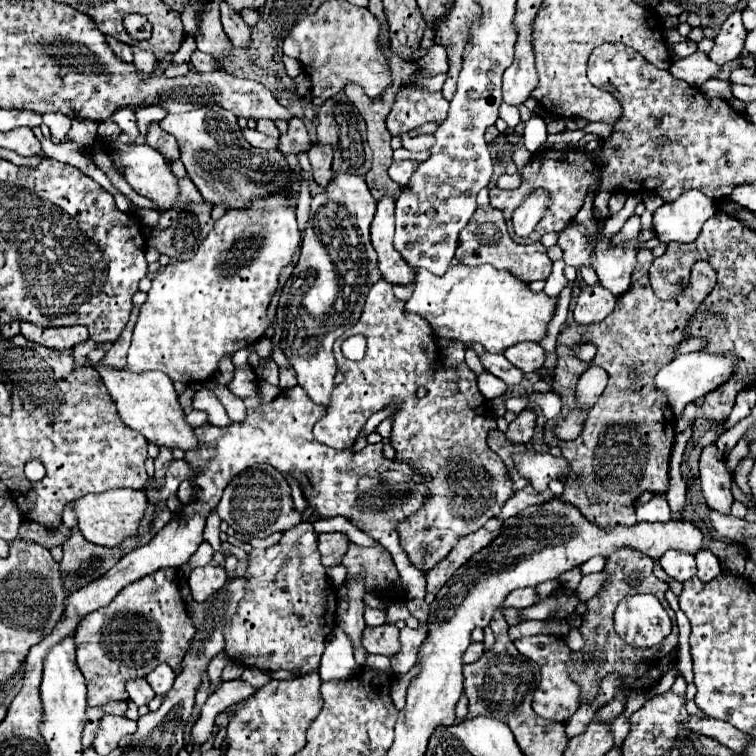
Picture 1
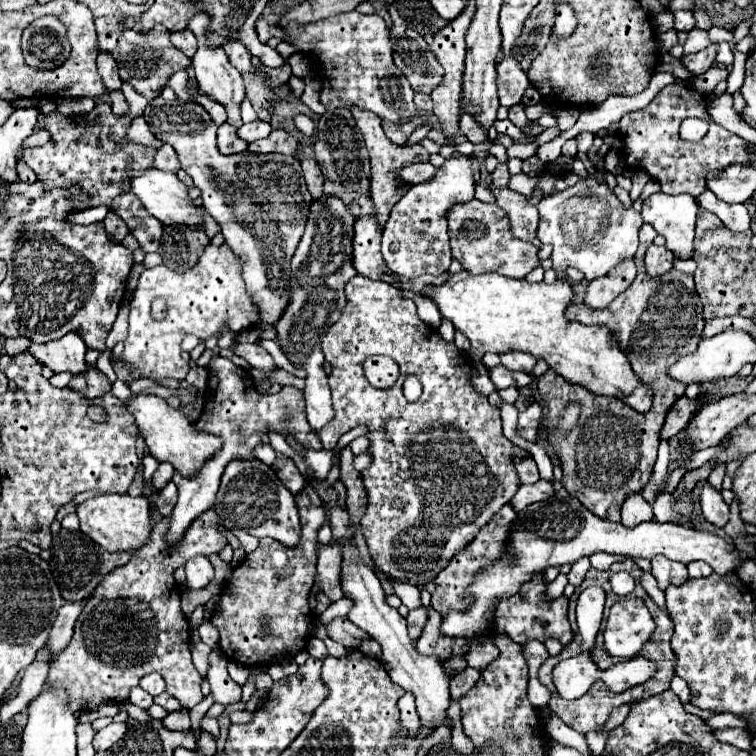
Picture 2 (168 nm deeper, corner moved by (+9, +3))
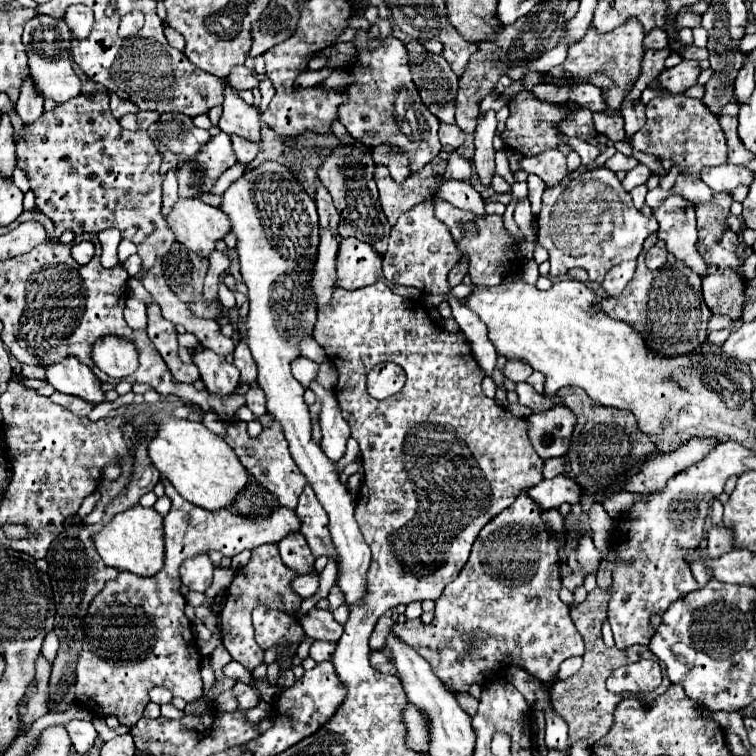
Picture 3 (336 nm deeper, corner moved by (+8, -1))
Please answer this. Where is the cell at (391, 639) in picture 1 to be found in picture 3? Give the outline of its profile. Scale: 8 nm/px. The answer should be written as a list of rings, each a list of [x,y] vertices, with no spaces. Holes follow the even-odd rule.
[[[311,609],[305,617],[299,619],[301,627],[305,629],[305,635],[313,639],[325,639],[325,641],[339,641],[343,633],[343,625],[333,619],[333,615],[325,609]]]

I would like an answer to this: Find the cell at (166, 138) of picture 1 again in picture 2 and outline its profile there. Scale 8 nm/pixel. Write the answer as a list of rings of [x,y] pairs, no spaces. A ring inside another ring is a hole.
[[[164,143],[158,153],[156,153],[156,159],[154,159],[154,167],[160,169],[160,171],[170,171],[170,173],[176,173],[180,169],[180,163],[178,163],[178,157],[174,153],[174,149]]]

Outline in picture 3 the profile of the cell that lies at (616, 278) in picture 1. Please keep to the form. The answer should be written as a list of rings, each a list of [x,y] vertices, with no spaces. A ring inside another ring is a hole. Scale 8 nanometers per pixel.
[[[599,167],[581,173],[565,187],[547,187],[537,227],[537,243],[549,253],[551,277],[561,277],[569,269],[581,267],[589,273],[589,281],[601,283],[613,265],[639,257],[647,235],[657,231],[657,221],[635,209],[631,195],[621,187],[613,171]]]

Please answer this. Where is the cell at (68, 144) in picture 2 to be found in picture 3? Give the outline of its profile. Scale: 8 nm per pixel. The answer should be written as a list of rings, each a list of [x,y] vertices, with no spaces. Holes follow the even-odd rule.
[[[105,91],[81,93],[69,103],[59,103],[53,111],[43,113],[33,125],[25,127],[23,137],[15,137],[17,163],[33,185],[37,209],[55,223],[57,237],[67,229],[75,235],[99,233],[107,227],[119,229],[125,239],[137,245],[137,255],[143,259],[143,267],[149,269],[143,285],[161,307],[163,317],[175,325],[181,323],[203,347],[229,355],[235,351],[235,345],[229,337],[221,335],[219,323],[193,317],[163,279],[161,261],[175,237],[161,215],[161,155],[147,135],[147,127],[157,119],[157,113],[145,111],[139,129],[127,131],[111,115]]]

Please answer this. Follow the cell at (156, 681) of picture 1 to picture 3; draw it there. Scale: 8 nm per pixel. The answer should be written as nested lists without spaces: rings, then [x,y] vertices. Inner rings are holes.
[[[153,687],[153,689],[149,691],[149,697],[151,697],[153,703],[159,703],[159,705],[163,705],[163,703],[171,703],[171,699],[173,699],[171,691],[165,689],[165,687]]]

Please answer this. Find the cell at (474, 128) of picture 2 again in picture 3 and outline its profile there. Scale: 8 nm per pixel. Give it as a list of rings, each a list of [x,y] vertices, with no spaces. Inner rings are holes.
[[[441,125],[439,127],[439,141],[443,145],[451,145],[453,149],[461,147],[465,143],[467,133],[463,129],[459,129],[457,125]]]

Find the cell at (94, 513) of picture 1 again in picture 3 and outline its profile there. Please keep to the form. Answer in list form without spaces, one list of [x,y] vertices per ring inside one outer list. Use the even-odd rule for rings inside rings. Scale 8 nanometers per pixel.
[[[129,507],[127,511],[117,513],[99,533],[95,533],[93,543],[105,565],[143,577],[155,575],[163,567],[163,517],[153,507]]]

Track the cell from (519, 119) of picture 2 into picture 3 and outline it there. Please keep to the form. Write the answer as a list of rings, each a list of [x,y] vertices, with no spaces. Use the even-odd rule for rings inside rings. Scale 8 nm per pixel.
[[[515,81],[511,87],[505,89],[505,93],[509,93],[509,95],[513,97],[513,101],[509,103],[511,115],[509,115],[507,123],[505,123],[507,127],[505,127],[503,135],[501,135],[505,147],[507,147],[507,149],[513,149],[513,151],[519,151],[519,153],[523,153],[525,157],[539,155],[541,151],[547,151],[547,149],[557,147],[557,143],[559,143],[557,139],[559,139],[559,137],[557,137],[557,129],[555,129],[553,125],[559,123],[559,121],[565,117],[567,109],[561,107],[561,105],[541,103],[539,99],[533,97],[533,93],[525,91],[525,87],[523,87],[521,81]]]

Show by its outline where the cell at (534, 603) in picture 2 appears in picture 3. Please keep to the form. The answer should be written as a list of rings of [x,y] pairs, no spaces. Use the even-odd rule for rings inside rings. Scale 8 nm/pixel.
[[[523,491],[517,501],[485,525],[479,533],[469,561],[461,569],[455,581],[445,587],[445,593],[435,601],[435,619],[431,625],[416,624],[416,619],[393,625],[407,645],[427,659],[435,675],[453,691],[469,691],[471,683],[503,681],[505,669],[517,665],[547,683],[559,669],[561,661],[583,655],[583,639],[569,617],[569,605],[559,599],[561,577],[557,579],[557,543],[545,531],[541,521],[541,509]]]

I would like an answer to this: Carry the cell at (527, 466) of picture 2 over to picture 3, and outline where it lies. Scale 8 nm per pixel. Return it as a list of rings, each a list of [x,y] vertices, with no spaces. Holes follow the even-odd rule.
[[[557,457],[557,459],[545,459],[545,465],[543,465],[543,479],[553,479],[555,475],[559,475],[563,471],[563,459]]]

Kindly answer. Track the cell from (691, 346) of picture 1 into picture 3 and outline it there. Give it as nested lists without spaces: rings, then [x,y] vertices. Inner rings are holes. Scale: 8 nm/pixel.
[[[713,315],[709,319],[709,331],[719,331],[719,329],[731,329],[733,327],[733,319],[725,317],[725,315]]]

